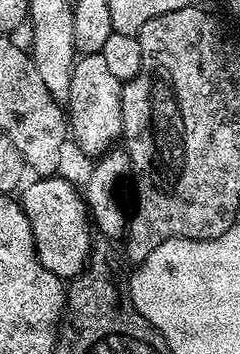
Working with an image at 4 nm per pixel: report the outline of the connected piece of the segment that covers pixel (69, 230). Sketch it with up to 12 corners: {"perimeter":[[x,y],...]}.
{"perimeter":[[66,179],[20,191],[40,265],[63,281],[90,261],[92,220]]}

